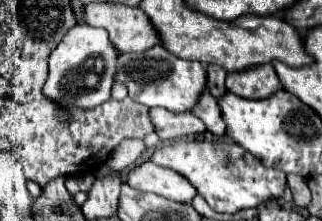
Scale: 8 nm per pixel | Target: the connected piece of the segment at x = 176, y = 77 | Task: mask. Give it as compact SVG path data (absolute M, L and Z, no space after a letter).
M163 46L147 50L147 54L119 54L117 82L125 82L131 100L149 108L165 108L169 112L191 112L207 90L207 70L199 62L183 60L167 52Z

